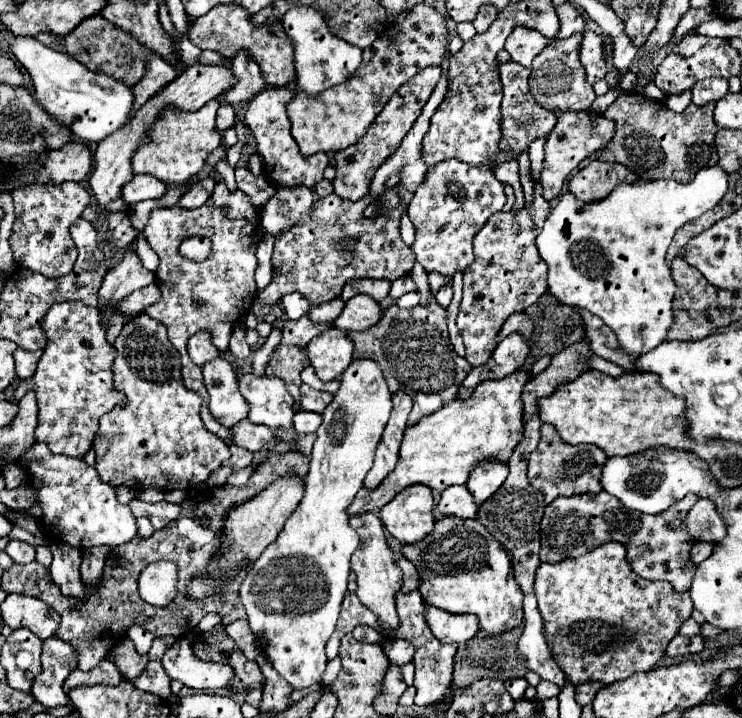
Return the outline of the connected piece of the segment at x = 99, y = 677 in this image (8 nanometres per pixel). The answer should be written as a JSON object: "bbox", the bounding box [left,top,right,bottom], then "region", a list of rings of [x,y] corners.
{"bbox":[65,659,121,687],"region":[[[103,659],[93,671],[73,671],[69,677],[67,677],[67,681],[65,681],[65,685],[73,685],[73,687],[77,687],[77,685],[99,685],[99,683],[105,683],[105,685],[115,685],[115,683],[121,683],[121,673],[117,671],[117,667],[111,663],[111,661],[107,661],[107,659]]]}

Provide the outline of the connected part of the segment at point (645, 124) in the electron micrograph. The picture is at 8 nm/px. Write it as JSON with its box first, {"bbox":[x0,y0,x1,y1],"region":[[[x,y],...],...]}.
{"bbox":[603,95,719,181],"region":[[[619,95],[603,113],[617,125],[613,139],[605,147],[605,153],[613,157],[607,161],[625,165],[643,181],[671,179],[677,169],[697,173],[703,167],[713,167],[719,161],[715,151],[717,125],[713,123],[713,109],[715,103],[707,103],[703,107],[689,105],[683,113],[673,113],[663,103],[645,99],[643,95]]]}

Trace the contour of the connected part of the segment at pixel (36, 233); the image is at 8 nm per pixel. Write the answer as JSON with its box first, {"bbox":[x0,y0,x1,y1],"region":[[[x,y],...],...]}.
{"bbox":[11,183,91,279],"region":[[[79,183],[61,185],[31,185],[15,189],[15,225],[11,233],[11,249],[19,267],[37,271],[49,279],[59,279],[73,271],[77,261],[77,247],[69,235],[69,227],[81,217],[83,209],[89,205],[91,195]]]}

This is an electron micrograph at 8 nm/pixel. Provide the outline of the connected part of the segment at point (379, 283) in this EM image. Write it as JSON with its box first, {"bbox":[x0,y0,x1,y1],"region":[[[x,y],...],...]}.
{"bbox":[341,279,391,301],"region":[[[353,279],[343,287],[341,299],[347,301],[359,293],[365,293],[377,301],[383,301],[389,295],[389,289],[391,289],[391,283],[385,279]]]}

